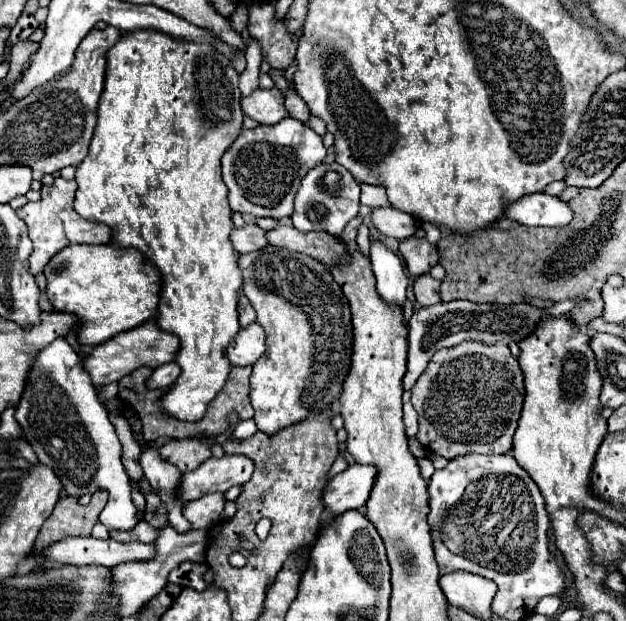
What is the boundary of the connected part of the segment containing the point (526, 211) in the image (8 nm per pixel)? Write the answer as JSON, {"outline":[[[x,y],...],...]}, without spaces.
{"outline":[[[532,193],[506,205],[506,217],[522,225],[556,227],[570,223],[572,213],[568,203],[560,201],[558,197],[546,193]]]}

